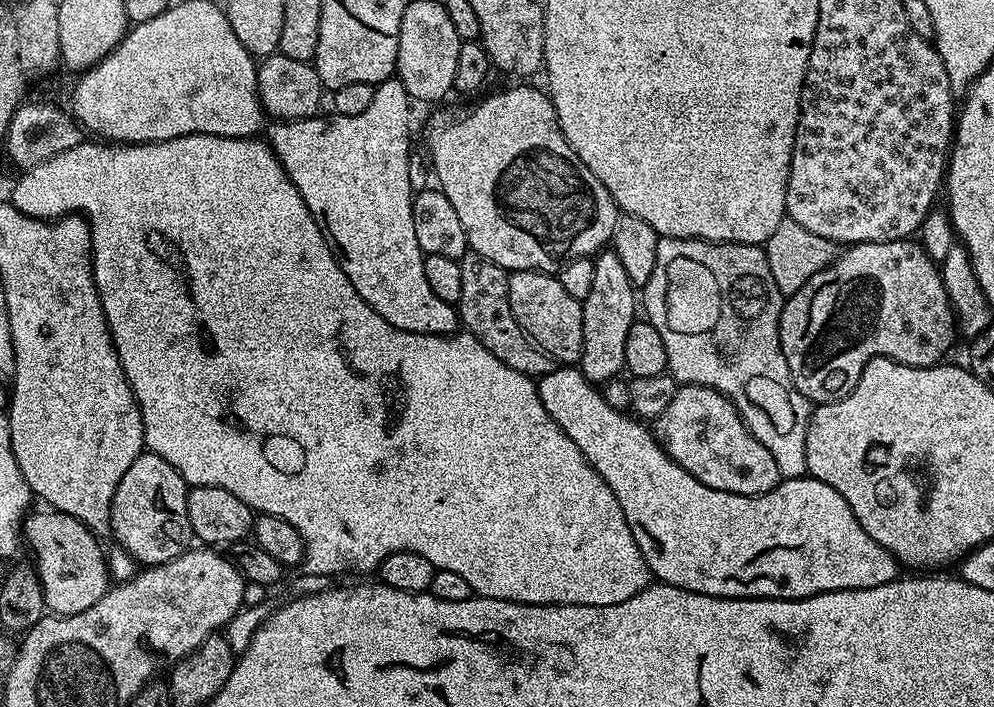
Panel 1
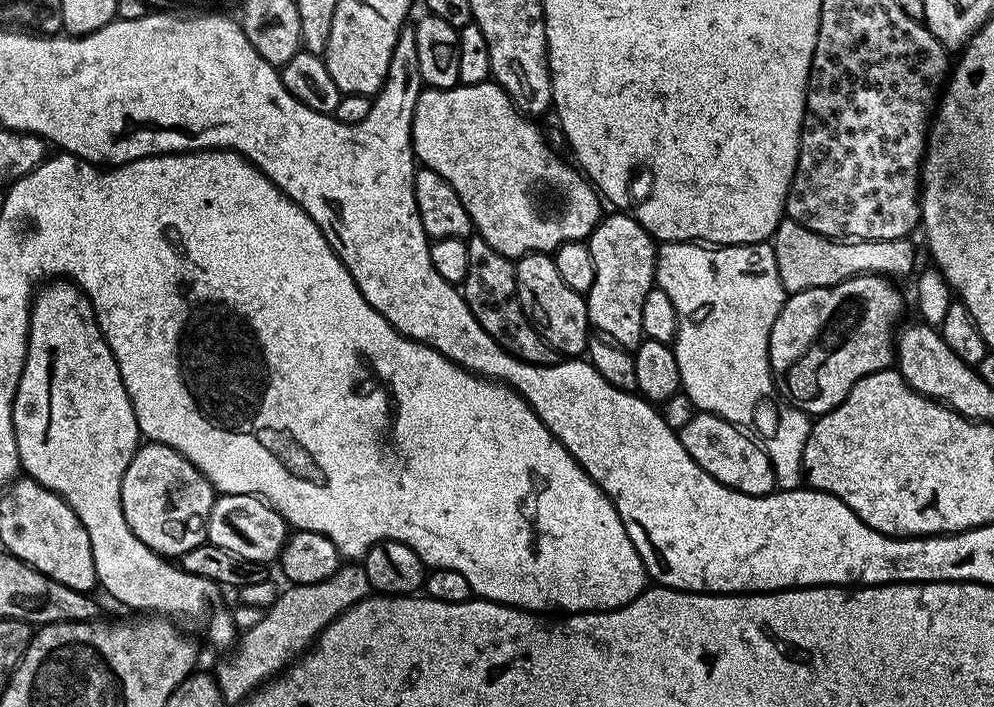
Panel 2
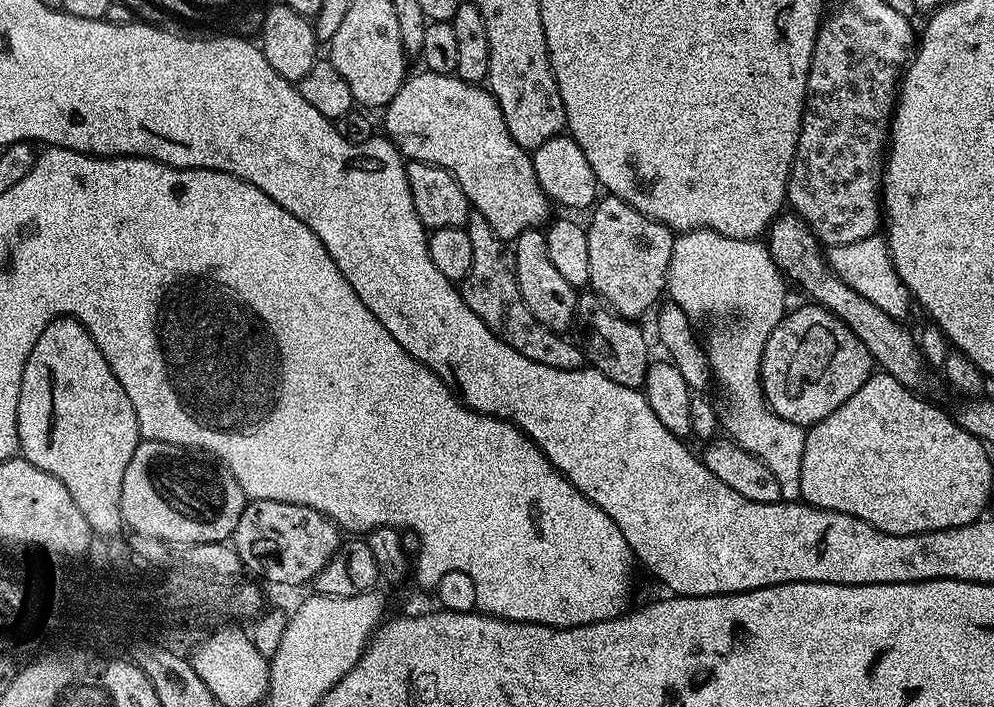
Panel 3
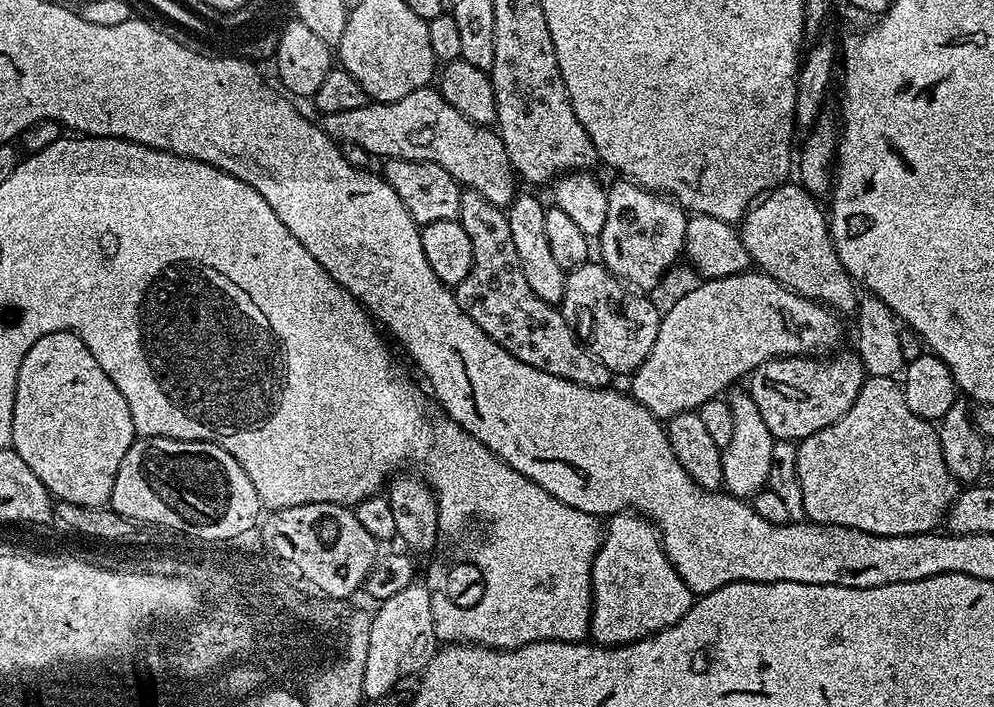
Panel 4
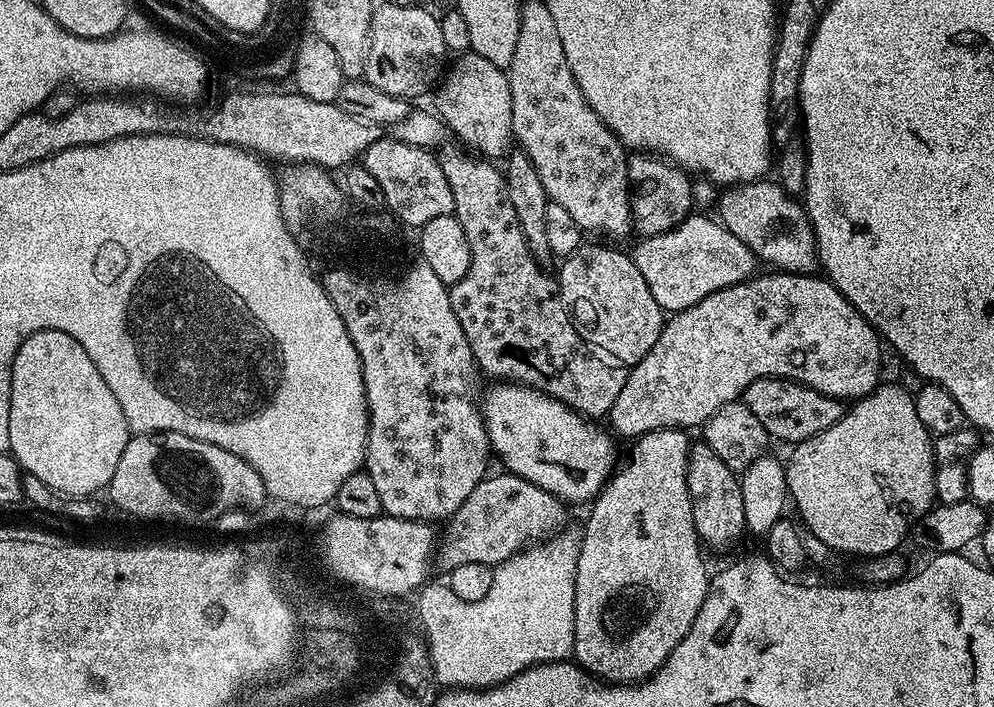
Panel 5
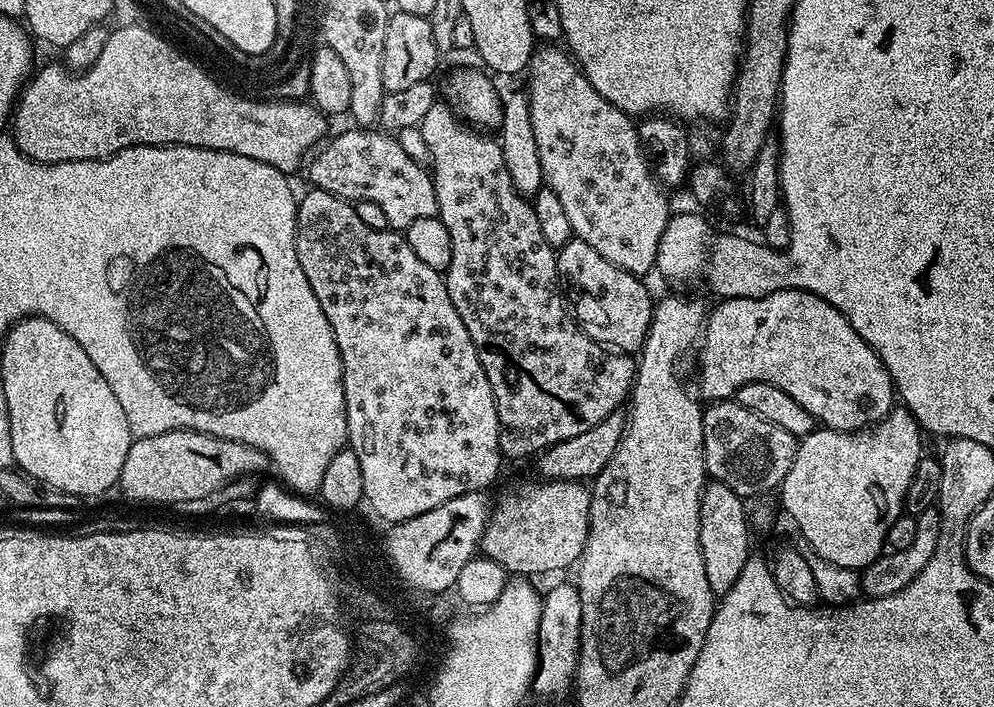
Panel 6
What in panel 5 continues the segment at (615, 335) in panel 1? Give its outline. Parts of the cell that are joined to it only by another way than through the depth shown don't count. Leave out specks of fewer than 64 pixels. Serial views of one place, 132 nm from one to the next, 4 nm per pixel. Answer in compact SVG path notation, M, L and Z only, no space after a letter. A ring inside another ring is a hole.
M638 151L629 155L628 187L632 205L632 226L637 237L660 235L678 226L693 211L692 180L689 173L655 155Z

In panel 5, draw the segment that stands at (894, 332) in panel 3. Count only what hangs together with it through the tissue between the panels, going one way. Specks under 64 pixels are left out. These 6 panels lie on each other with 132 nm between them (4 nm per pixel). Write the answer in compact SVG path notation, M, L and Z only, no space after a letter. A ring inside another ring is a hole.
M761 178L751 180L749 184L725 187L719 193L714 208L720 211L719 222L749 247L757 261L764 263L765 260L768 266L781 272L808 274L817 267L816 239L808 213L804 211L803 203L797 197L786 194L779 183Z

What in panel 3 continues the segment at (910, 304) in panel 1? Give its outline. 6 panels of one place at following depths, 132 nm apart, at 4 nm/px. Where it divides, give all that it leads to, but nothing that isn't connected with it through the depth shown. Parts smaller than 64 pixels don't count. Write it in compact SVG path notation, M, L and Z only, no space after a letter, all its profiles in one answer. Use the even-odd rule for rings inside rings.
M804 302L774 326L762 354L760 384L774 414L786 418L786 422L811 426L834 414L873 372L870 350L858 342L850 326L819 304Z

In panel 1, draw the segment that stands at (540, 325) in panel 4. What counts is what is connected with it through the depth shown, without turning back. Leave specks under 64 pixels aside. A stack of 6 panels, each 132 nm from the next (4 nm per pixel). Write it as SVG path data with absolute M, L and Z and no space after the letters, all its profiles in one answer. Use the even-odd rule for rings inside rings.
M471 250L459 261L462 270L462 298L458 305L458 320L463 331L478 338L478 342L482 342L482 346L486 346L486 350L498 358L498 362L506 362L510 370L518 370L523 376L539 378L553 372L558 366L557 361L532 343L522 326L518 326L514 310L510 310L508 269Z

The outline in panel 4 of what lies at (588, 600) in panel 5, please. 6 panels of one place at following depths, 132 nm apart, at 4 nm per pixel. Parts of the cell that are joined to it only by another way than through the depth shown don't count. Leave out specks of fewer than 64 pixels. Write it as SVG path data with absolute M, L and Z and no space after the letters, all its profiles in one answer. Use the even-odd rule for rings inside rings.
M621 510L615 516L607 517L606 523L602 528L600 548L592 560L592 621L588 624L588 631L595 643L603 644L605 648L617 648L619 644L629 644L635 640L641 640L643 636L652 636L654 633L678 623L686 614L686 610L690 610L693 599L694 593L686 586L686 582L682 582L682 578L676 573L674 566L669 562L668 556L664 553L662 537L659 531L647 519L641 518L639 515L633 514L628 510Z

